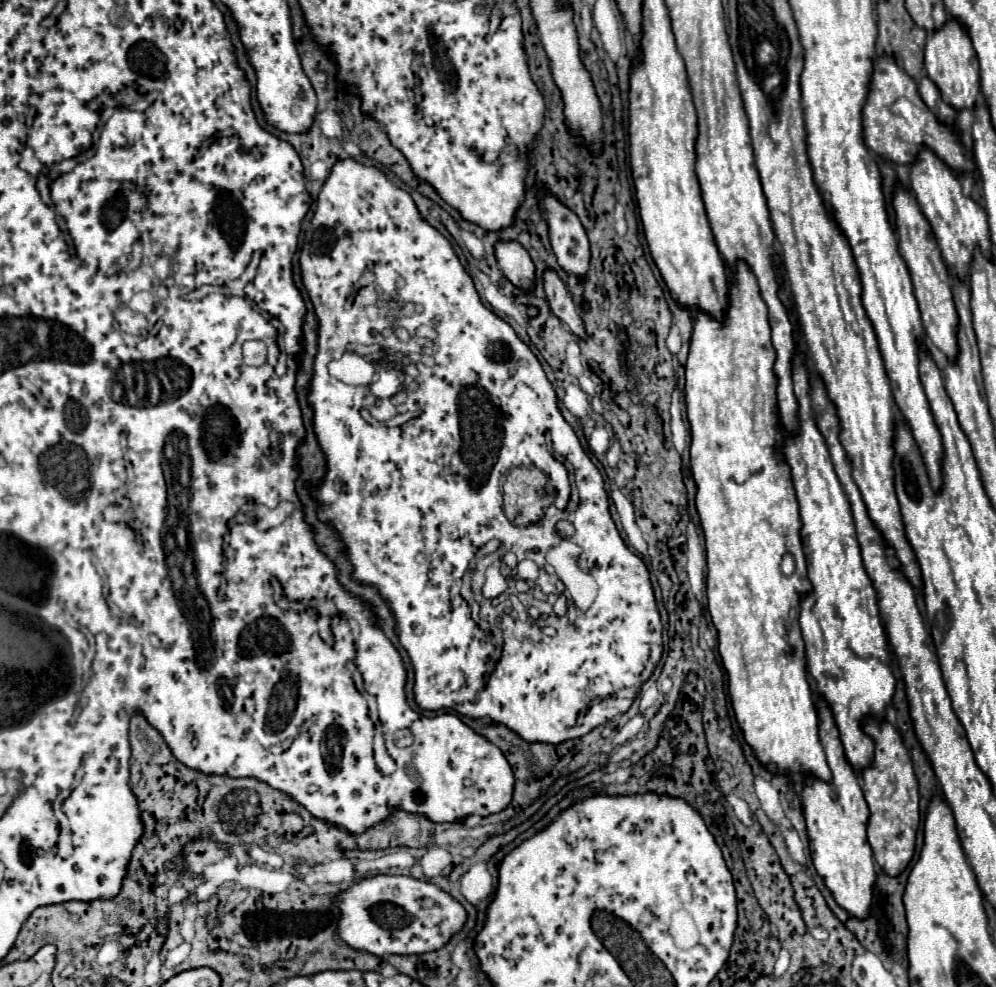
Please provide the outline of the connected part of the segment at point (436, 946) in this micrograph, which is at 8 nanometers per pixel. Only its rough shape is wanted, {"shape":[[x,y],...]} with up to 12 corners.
{"shape":[[412,876],[340,894],[340,940],[376,956],[440,950],[464,906]]}

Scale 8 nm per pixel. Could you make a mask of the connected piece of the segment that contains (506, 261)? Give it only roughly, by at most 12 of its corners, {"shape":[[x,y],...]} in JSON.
{"shape":[[518,242],[496,244],[498,268],[520,290],[534,290],[536,268]]}

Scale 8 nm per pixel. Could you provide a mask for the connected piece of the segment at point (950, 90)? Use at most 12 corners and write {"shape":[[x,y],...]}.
{"shape":[[948,20],[932,32],[928,78],[952,108],[980,96],[976,52],[964,28]]}

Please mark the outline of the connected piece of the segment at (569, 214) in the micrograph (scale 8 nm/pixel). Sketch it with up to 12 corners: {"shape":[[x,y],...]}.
{"shape":[[548,192],[540,208],[552,252],[584,282],[590,244],[578,216]]}

